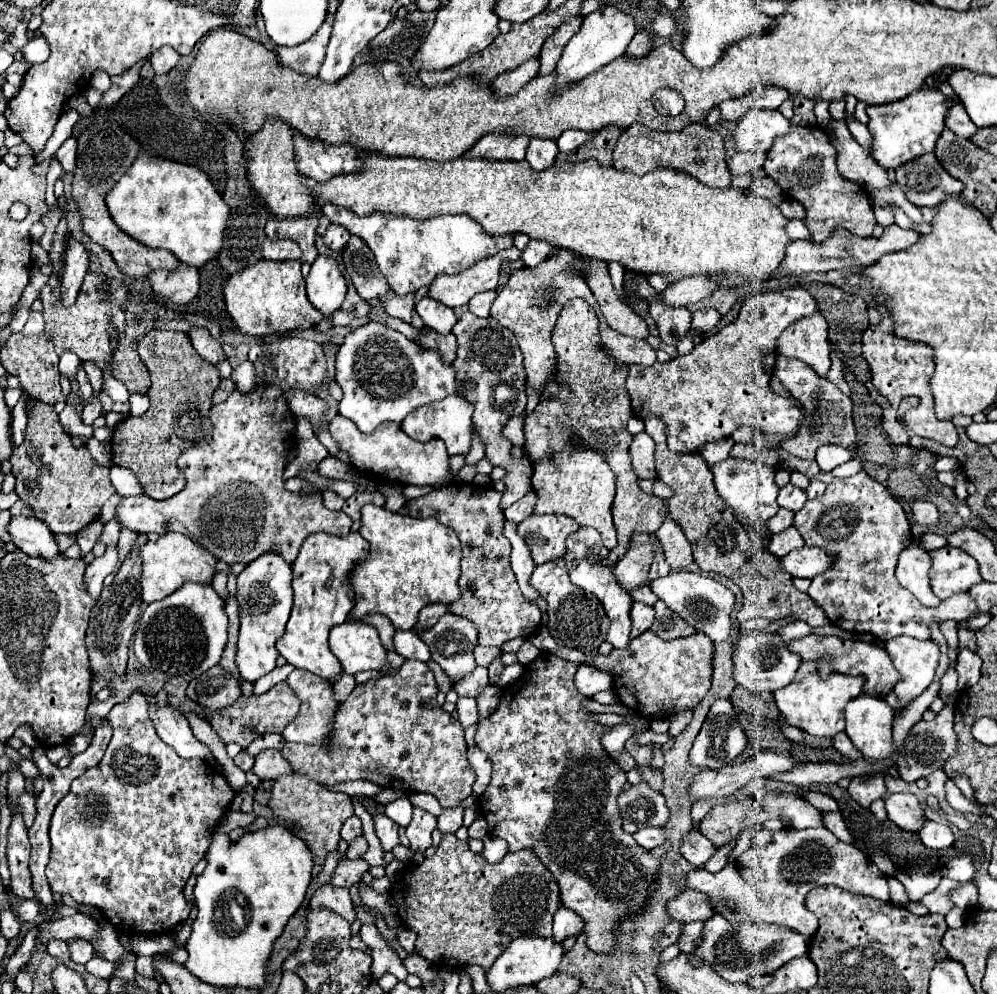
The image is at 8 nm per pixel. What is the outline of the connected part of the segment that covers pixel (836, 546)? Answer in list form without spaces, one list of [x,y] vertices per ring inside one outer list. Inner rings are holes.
[[[864,470],[850,478],[834,478],[822,496],[808,500],[794,516],[794,528],[798,528],[806,546],[822,548],[832,558],[832,566],[812,578],[808,594],[824,608],[830,622],[842,630],[854,634],[868,632],[882,642],[900,634],[926,640],[930,638],[930,626],[934,622],[964,622],[978,614],[968,594],[952,596],[932,610],[922,606],[912,592],[906,592],[898,584],[894,570],[900,552],[912,544],[910,522],[888,488]]]

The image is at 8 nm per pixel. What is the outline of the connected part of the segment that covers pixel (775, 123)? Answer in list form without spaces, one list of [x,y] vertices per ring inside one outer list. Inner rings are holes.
[[[750,110],[736,126],[736,150],[768,152],[774,138],[786,136],[792,124],[778,110]]]

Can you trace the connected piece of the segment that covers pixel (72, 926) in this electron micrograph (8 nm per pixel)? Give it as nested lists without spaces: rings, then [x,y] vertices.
[[[74,914],[68,918],[60,918],[54,922],[48,922],[46,928],[42,928],[42,942],[46,944],[50,938],[60,938],[60,940],[72,940],[72,938],[82,938],[94,946],[94,952],[98,958],[102,954],[96,948],[96,938],[98,938],[100,926],[96,920],[92,920],[86,914]]]

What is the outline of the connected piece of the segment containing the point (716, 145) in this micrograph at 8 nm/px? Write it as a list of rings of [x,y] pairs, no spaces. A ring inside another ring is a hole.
[[[632,124],[622,132],[614,148],[614,168],[632,174],[646,174],[658,166],[674,166],[690,176],[698,178],[702,184],[712,188],[728,188],[732,184],[732,174],[726,164],[726,150],[722,136],[706,124],[688,124],[680,132],[658,132],[646,126]]]

